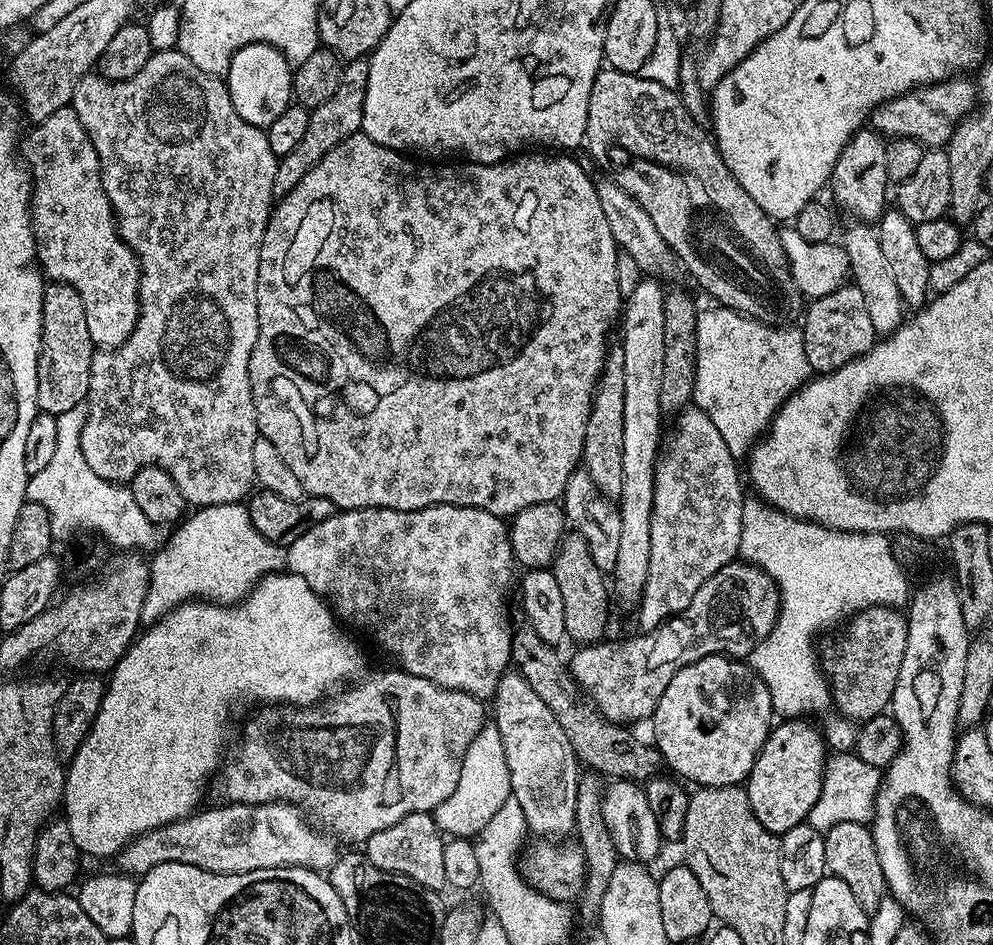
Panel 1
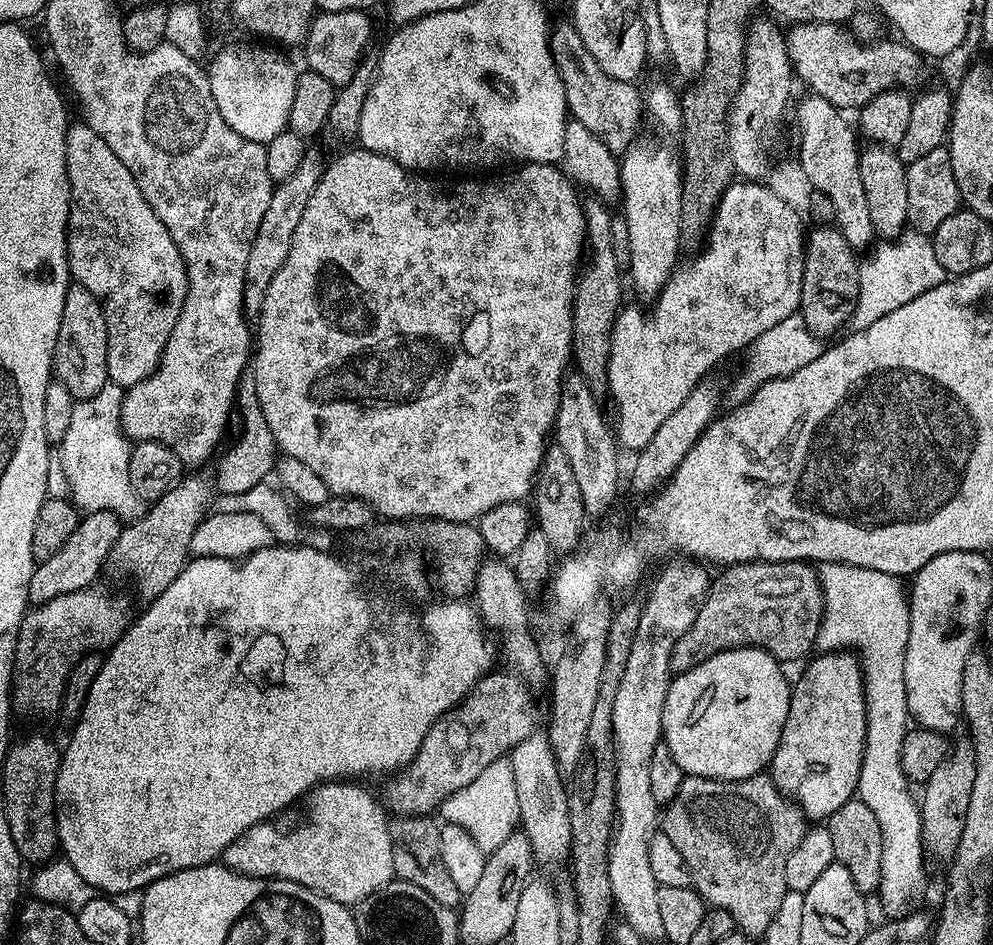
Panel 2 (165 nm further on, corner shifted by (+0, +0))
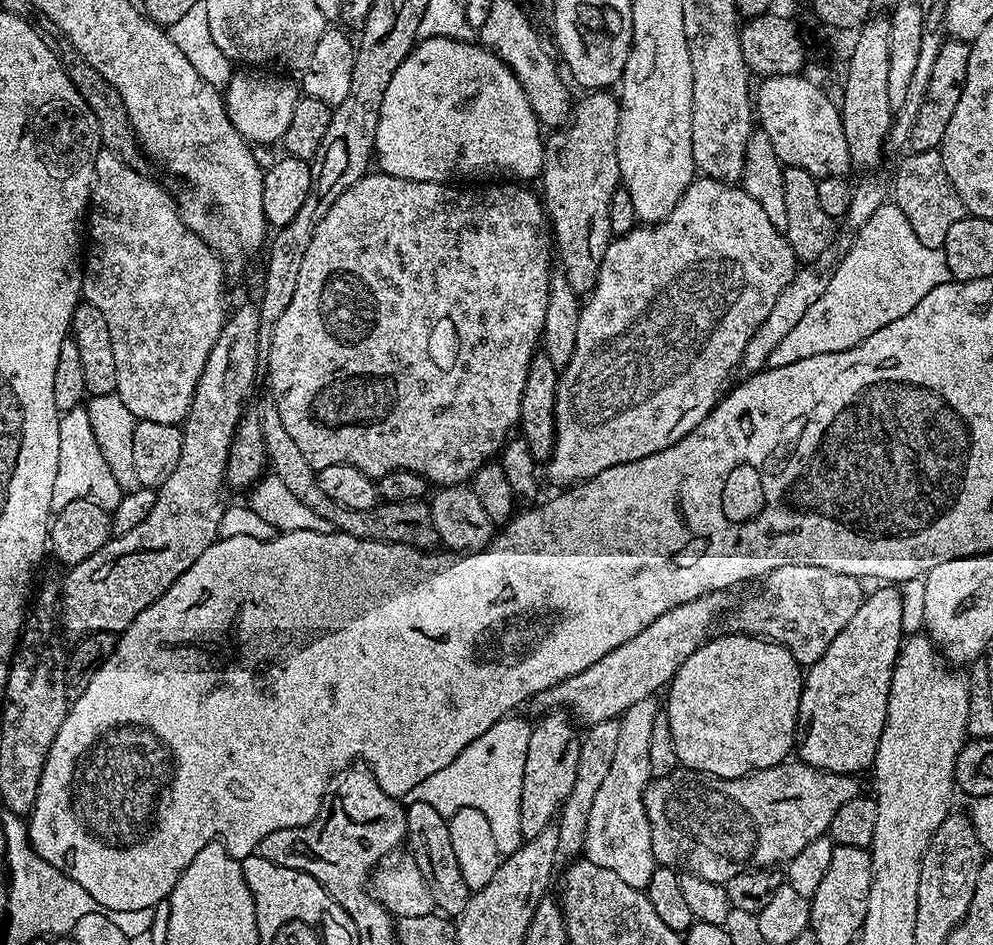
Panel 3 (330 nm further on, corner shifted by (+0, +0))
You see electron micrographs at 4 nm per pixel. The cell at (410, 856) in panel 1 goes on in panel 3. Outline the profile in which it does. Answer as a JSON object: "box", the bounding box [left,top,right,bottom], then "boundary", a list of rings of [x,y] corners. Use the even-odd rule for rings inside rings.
{"box":[404,802,473,918],"boundary":[[[427,802],[409,804],[405,807],[404,813],[406,814],[406,830],[408,831],[406,848],[407,851],[412,853],[414,862],[418,862],[418,870],[422,870],[422,878],[430,890],[430,898],[434,898],[436,908],[443,915],[449,918],[459,918],[466,910],[473,889],[466,886],[466,881],[462,879],[462,870],[458,870],[458,858],[454,858],[454,846],[450,843],[447,819],[442,814],[438,814],[438,810],[434,810],[434,806],[429,806]]]}

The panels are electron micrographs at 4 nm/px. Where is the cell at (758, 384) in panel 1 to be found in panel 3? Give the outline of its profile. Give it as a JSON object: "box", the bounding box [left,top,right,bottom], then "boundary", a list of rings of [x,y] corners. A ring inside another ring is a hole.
{"box":[770,202,952,367],"boundary":[[[895,202],[878,206],[855,236],[852,249],[845,254],[836,273],[828,276],[826,294],[802,314],[798,326],[794,326],[794,330],[778,342],[774,354],[770,354],[771,367],[790,366],[790,362],[814,358],[814,354],[857,348],[883,324],[910,314],[930,290],[952,280],[943,251],[918,242],[914,230],[910,230],[910,222],[906,222],[906,214],[902,214]]]}

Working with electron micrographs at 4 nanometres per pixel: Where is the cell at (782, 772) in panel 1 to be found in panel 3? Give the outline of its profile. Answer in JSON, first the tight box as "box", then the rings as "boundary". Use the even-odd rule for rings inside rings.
{"box":[794,586,905,774],"boundary":[[[876,586],[865,595],[862,606],[858,606],[854,618],[846,622],[842,634],[830,642],[826,654],[818,662],[807,665],[804,672],[804,689],[798,706],[796,742],[794,752],[803,764],[821,768],[824,772],[838,774],[860,774],[863,768],[871,769],[876,763],[878,742],[886,726],[886,714],[890,702],[890,682],[894,674],[896,659],[900,657],[900,646],[905,639],[904,600],[899,587]]]}

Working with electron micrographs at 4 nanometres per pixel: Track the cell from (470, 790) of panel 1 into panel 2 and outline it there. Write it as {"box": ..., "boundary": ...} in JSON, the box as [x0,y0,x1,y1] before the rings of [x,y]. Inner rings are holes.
{"box":[442,758,520,854],"boundary":[[[501,758],[490,762],[470,786],[462,786],[462,790],[446,798],[442,805],[443,819],[450,824],[462,826],[478,842],[478,846],[485,854],[492,853],[517,831],[520,824],[518,808],[518,793],[514,782],[514,770],[508,758]]]}

